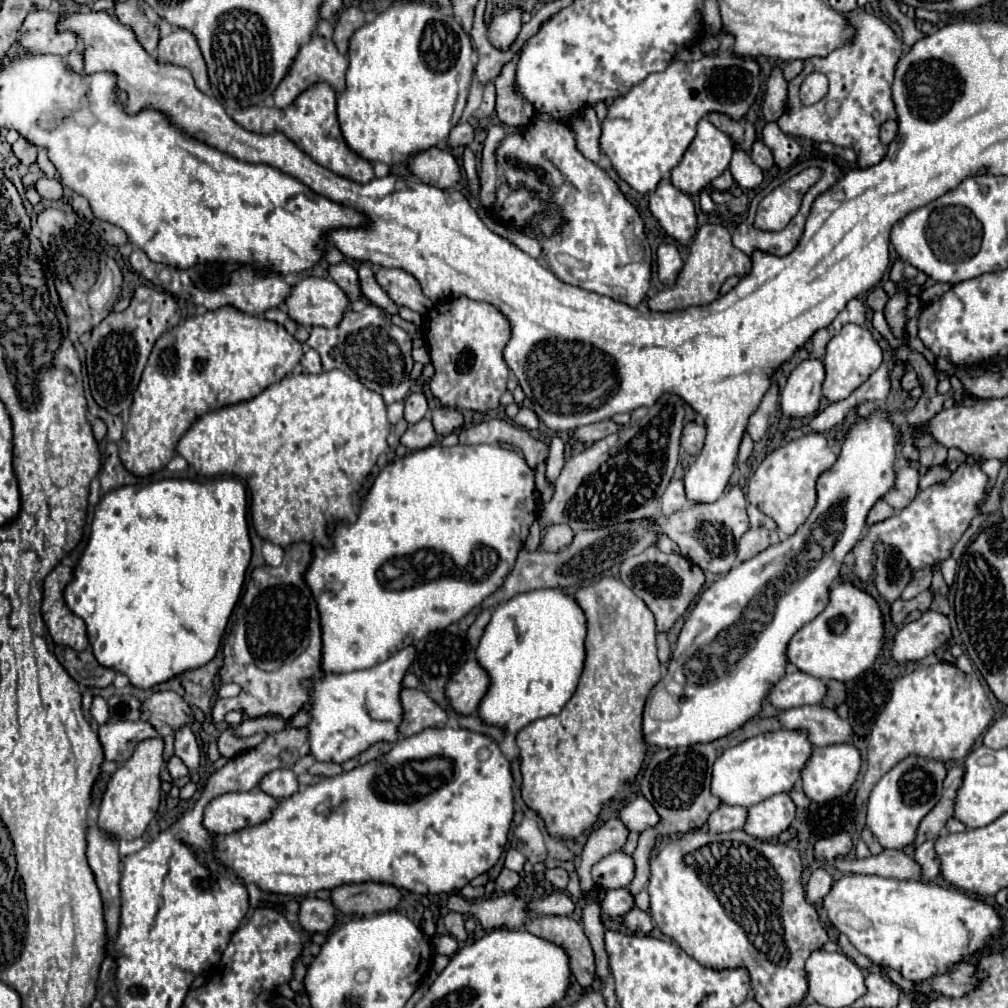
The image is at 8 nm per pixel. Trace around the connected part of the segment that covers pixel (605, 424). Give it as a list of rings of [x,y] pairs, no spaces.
[[[601,420],[601,422],[595,422],[595,424],[589,424],[589,426],[579,426],[573,436],[575,440],[579,440],[581,444],[585,442],[595,442],[595,440],[601,440],[603,436],[609,436],[613,432],[617,432],[619,426],[613,422],[613,420]]]

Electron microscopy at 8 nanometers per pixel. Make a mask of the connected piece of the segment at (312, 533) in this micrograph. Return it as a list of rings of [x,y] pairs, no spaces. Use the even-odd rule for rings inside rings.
[[[329,370],[329,372],[321,372],[321,374],[291,374],[291,376],[285,376],[283,380],[271,384],[269,388],[265,388],[261,394],[257,394],[251,400],[245,400],[245,402],[239,402],[239,404],[231,404],[231,406],[221,406],[221,408],[205,412],[181,436],[181,440],[177,444],[177,452],[197,470],[199,476],[235,474],[239,478],[245,478],[245,482],[247,482],[247,486],[251,490],[251,500],[255,504],[255,516],[251,516],[253,518],[253,526],[255,526],[255,532],[263,540],[269,540],[269,542],[273,542],[277,546],[287,546],[287,544],[297,542],[297,540],[307,540],[311,544],[331,546],[329,526],[337,524],[337,522],[349,522],[349,524],[355,522],[357,512],[353,510],[351,494],[361,488],[365,476],[375,466],[377,458],[387,450],[387,436],[389,436],[389,422],[387,422],[387,408],[385,408],[383,398],[377,392],[371,392],[369,388],[365,388],[363,384],[351,380],[343,370]]]

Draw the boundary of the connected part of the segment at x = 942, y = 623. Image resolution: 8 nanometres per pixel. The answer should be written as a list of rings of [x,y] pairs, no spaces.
[[[927,610],[919,620],[909,622],[897,630],[891,646],[891,658],[899,664],[921,660],[923,656],[945,648],[949,638],[949,620],[939,612]]]

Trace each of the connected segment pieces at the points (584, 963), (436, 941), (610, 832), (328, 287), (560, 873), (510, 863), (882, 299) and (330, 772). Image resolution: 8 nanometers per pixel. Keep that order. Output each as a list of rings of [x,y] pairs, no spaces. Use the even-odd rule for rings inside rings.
[[[533,916],[525,920],[525,930],[563,948],[569,956],[571,976],[589,988],[595,978],[595,958],[583,926],[569,916]]]
[[[451,935],[437,936],[432,941],[434,955],[451,956],[458,950],[458,943]]]
[[[609,818],[607,822],[603,822],[603,826],[599,826],[597,830],[593,830],[583,846],[583,854],[581,854],[581,866],[577,866],[577,874],[579,874],[579,882],[581,882],[581,892],[587,896],[591,892],[595,892],[595,884],[591,880],[591,866],[595,862],[599,862],[601,858],[609,856],[611,852],[617,852],[623,848],[625,840],[627,840],[629,830],[623,826],[623,822],[619,818]]]
[[[303,278],[287,298],[289,316],[299,324],[335,328],[349,310],[347,294],[329,278]]]
[[[549,868],[549,870],[545,870],[545,878],[557,890],[565,890],[567,882],[569,882],[569,876],[567,876],[567,872],[563,868]]]
[[[511,848],[505,856],[505,868],[509,870],[515,870],[515,872],[521,872],[523,870],[523,864],[525,864],[525,856],[521,852],[517,852],[515,848]]]
[[[875,286],[869,296],[867,296],[867,304],[871,306],[871,310],[883,310],[885,302],[889,300],[889,296],[885,294],[885,290],[881,286]]]
[[[315,762],[313,768],[309,770],[311,774],[319,774],[319,776],[339,776],[343,770],[339,764],[325,764],[325,762]]]

